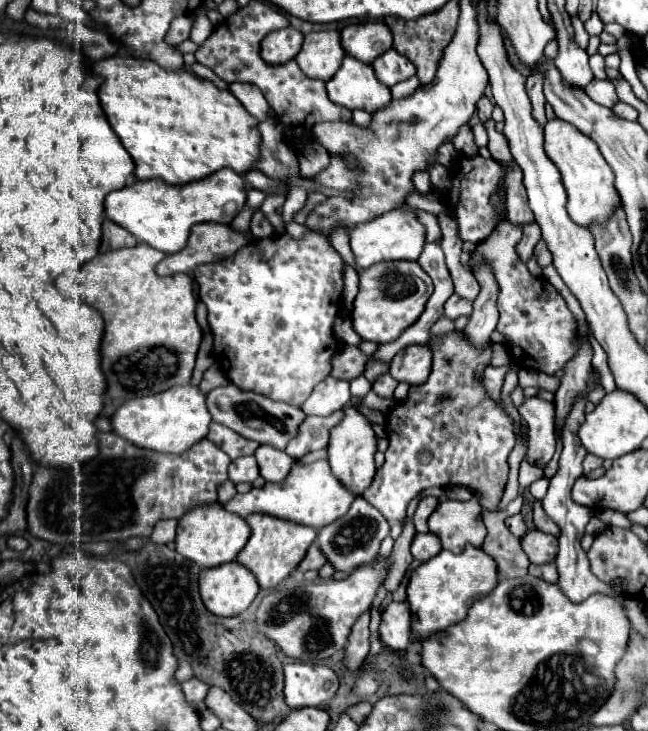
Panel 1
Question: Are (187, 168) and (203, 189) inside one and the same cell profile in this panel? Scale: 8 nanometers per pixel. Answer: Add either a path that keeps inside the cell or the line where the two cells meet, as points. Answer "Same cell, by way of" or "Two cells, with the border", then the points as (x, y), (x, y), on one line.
Two cells, with the border (136, 179), (149, 180), (150, 178), (161, 178), (169, 185), (187, 184), (201, 180), (221, 169), (232, 169), (233, 173), (243, 176)

